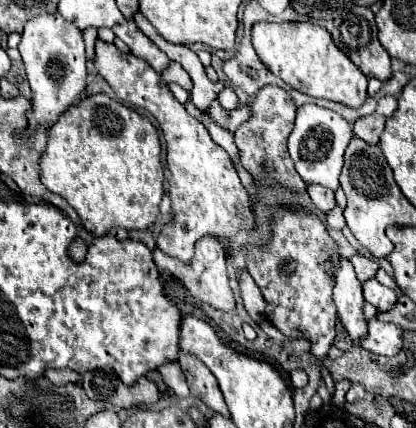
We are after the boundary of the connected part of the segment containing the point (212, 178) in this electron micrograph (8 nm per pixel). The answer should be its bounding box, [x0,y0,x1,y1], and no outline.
[94,41,254,263]

